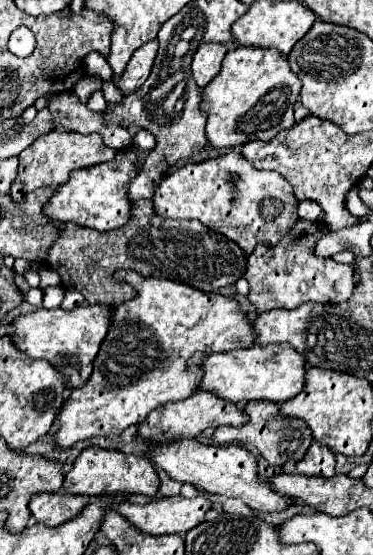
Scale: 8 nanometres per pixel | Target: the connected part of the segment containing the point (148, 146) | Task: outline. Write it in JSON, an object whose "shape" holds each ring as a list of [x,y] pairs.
{"shape":[[[141,129],[141,131],[137,131],[137,135],[135,135],[135,139],[133,139],[133,145],[135,145],[137,149],[151,151],[151,149],[155,147],[155,137],[153,137],[149,131]]]}

